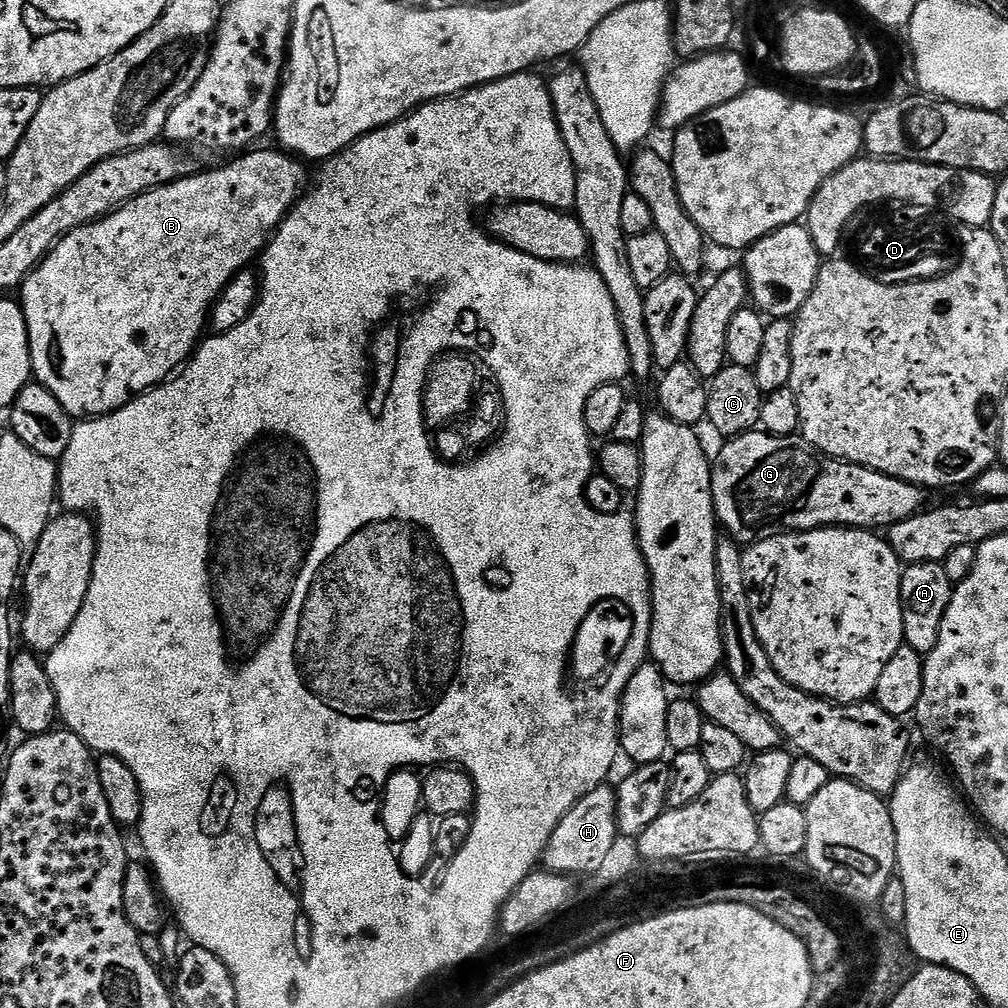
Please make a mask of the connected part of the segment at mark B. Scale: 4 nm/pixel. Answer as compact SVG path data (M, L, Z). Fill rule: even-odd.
M283 150L256 151L249 151L233 159L236 161L226 165L225 168L212 168L209 172L201 170L195 176L187 176L172 184L163 184L160 188L143 192L138 198L126 202L118 211L111 212L93 224L74 229L73 232L59 240L42 263L26 277L18 292L18 303L24 309L28 327L32 374L39 384L46 386L46 390L54 394L54 398L58 398L58 402L62 402L69 416L73 418L108 416L135 400L136 397L143 396L148 389L165 383L173 373L188 363L205 335L212 306L220 297L220 292L243 268L253 263L251 260L255 256L257 259L263 253L270 237L284 221L284 217L291 212L302 192L300 183L304 180L305 165L297 157Z

